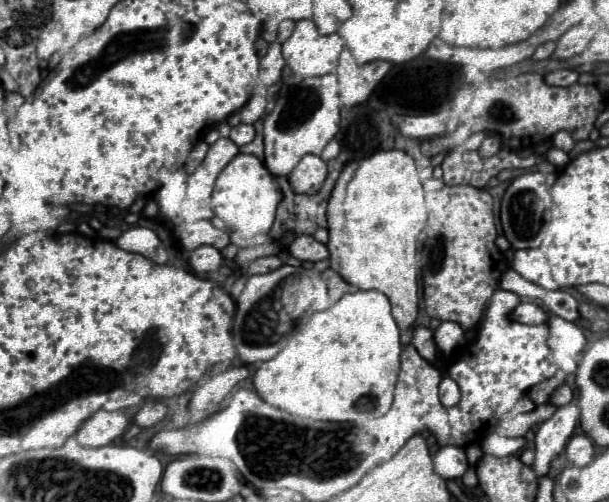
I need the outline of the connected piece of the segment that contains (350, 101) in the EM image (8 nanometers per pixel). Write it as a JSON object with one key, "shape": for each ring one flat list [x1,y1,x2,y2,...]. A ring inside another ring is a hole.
{"shape":[[343,49,337,65,337,79,339,79,339,95,341,103,347,107,365,103,371,95,371,91,377,87,377,83,387,75,391,69,391,63,375,61,375,63,363,63,357,65,355,59,347,49]]}

